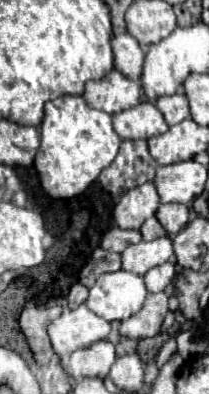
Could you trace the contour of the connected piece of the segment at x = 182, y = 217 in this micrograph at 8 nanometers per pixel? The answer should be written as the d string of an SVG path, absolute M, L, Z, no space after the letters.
M167 203L157 209L157 219L165 227L167 235L173 239L189 221L189 207L181 203Z

